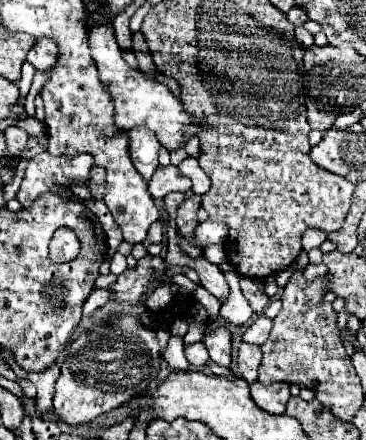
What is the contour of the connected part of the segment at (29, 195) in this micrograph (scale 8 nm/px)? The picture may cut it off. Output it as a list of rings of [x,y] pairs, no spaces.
[[[43,150],[27,160],[25,176],[17,194],[19,202],[23,208],[31,208],[35,198],[43,192],[51,192],[53,186],[69,188],[73,184],[85,184],[87,176],[91,176],[93,160],[91,154],[79,154],[67,160],[67,156],[51,156],[51,152]]]

